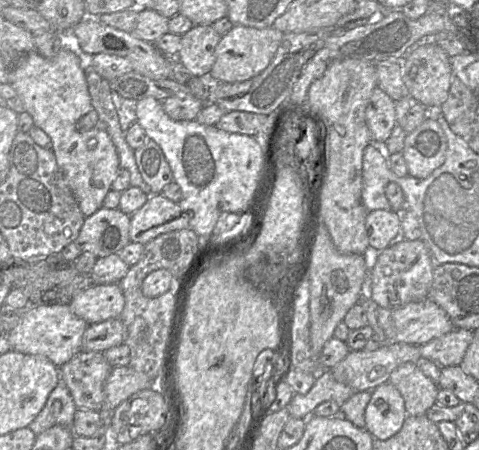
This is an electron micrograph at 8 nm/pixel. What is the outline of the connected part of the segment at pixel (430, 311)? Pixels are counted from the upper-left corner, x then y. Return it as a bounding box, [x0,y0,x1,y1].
[390,298,454,345]

